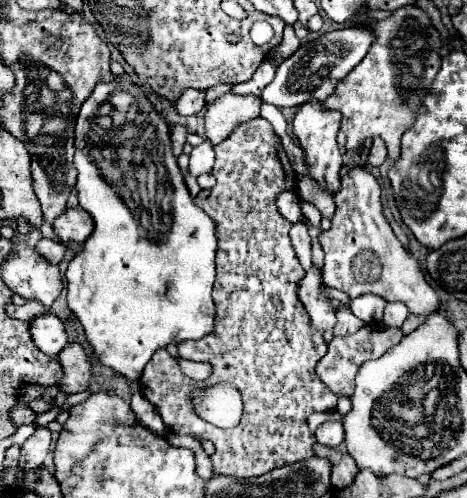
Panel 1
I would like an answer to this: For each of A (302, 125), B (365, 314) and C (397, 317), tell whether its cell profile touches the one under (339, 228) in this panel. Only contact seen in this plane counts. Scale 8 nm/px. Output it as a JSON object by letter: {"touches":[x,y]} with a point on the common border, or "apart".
{"A":{"touches":[340,186]},"B":{"touches":[370,293]},"C":{"touches":[400,302]}}

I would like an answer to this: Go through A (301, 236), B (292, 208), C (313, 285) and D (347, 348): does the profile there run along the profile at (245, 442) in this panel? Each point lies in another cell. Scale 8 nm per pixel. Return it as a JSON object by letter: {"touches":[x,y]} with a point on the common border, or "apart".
{"A":{"touches":[294,250]},"B":{"touches":[277,208]},"C":{"touches":[306,307]},"D":{"touches":[320,379]}}

